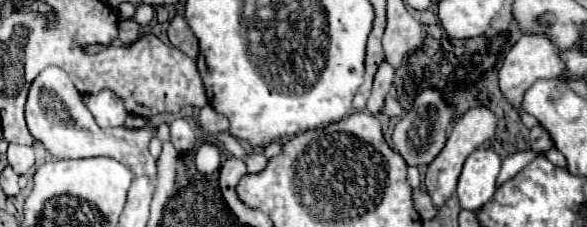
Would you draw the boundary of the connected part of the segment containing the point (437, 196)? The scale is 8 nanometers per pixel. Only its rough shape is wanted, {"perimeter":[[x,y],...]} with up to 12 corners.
{"perimeter":[[487,109],[455,123],[427,165],[425,187],[435,207],[455,193],[465,159],[495,133]]}

